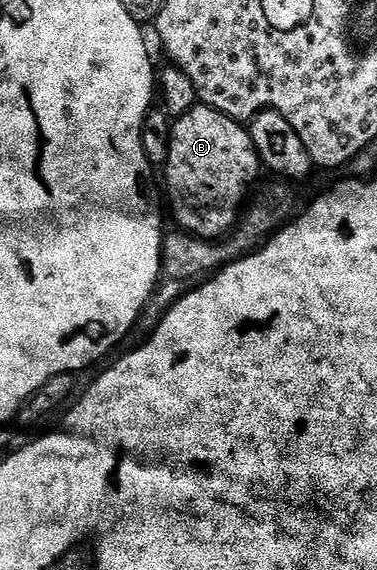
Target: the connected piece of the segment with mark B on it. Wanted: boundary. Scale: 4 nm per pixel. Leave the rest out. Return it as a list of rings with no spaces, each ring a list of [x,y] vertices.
[[[197,103],[185,115],[174,118],[165,172],[171,209],[175,212],[176,223],[179,224],[176,226],[190,233],[192,237],[219,239],[236,224],[241,213],[239,204],[242,203],[247,188],[254,183],[255,176],[261,173],[261,162],[250,132],[240,122],[213,107]]]

